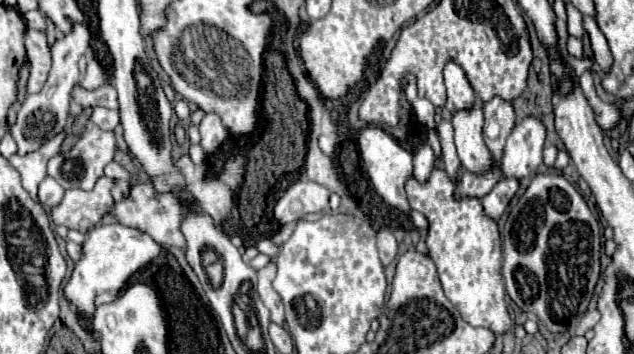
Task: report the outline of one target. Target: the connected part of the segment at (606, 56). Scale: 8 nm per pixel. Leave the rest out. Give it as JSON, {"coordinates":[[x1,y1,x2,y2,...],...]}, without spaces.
{"coordinates":[[584,16,584,28,586,32,590,34,590,40,592,40,592,50,594,50,594,56,596,56,596,62,600,64,602,72,610,72,610,66,612,66,612,52,608,48,608,42,604,38,604,34,600,32,600,28,594,24,594,20,590,16]]}

